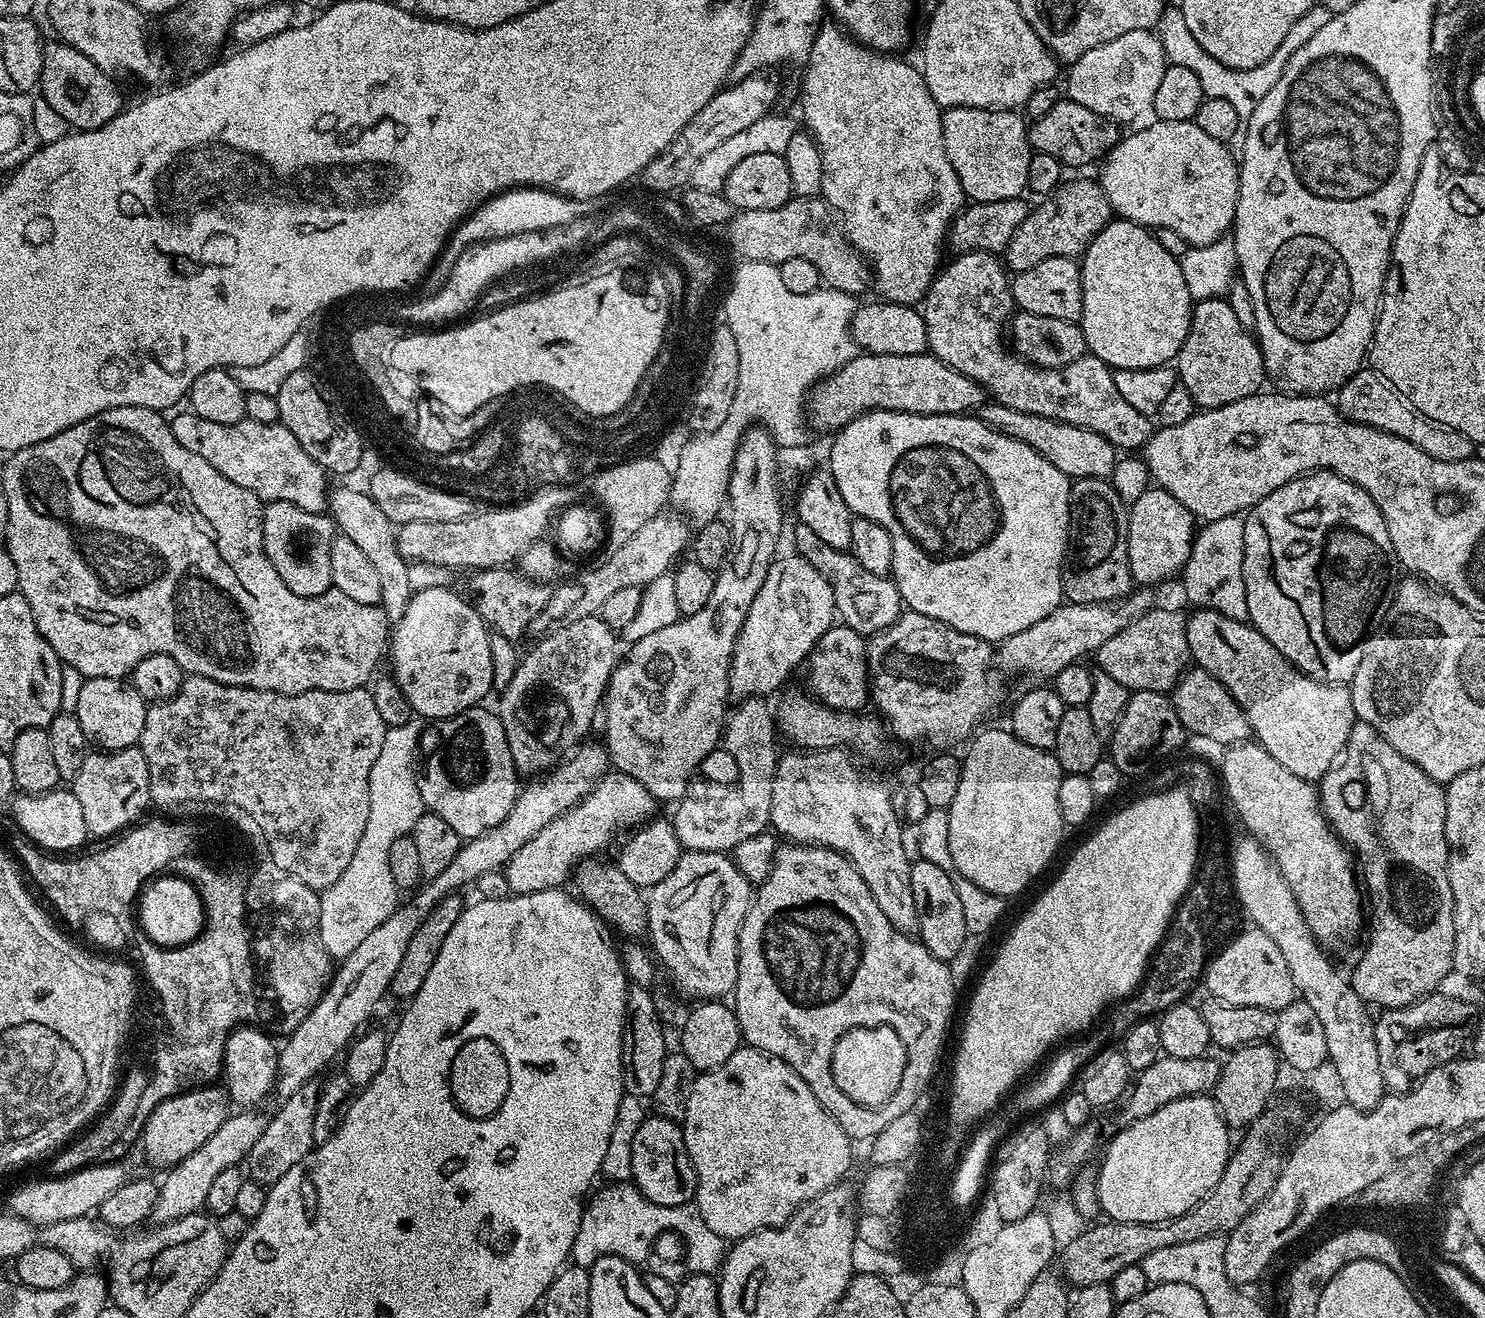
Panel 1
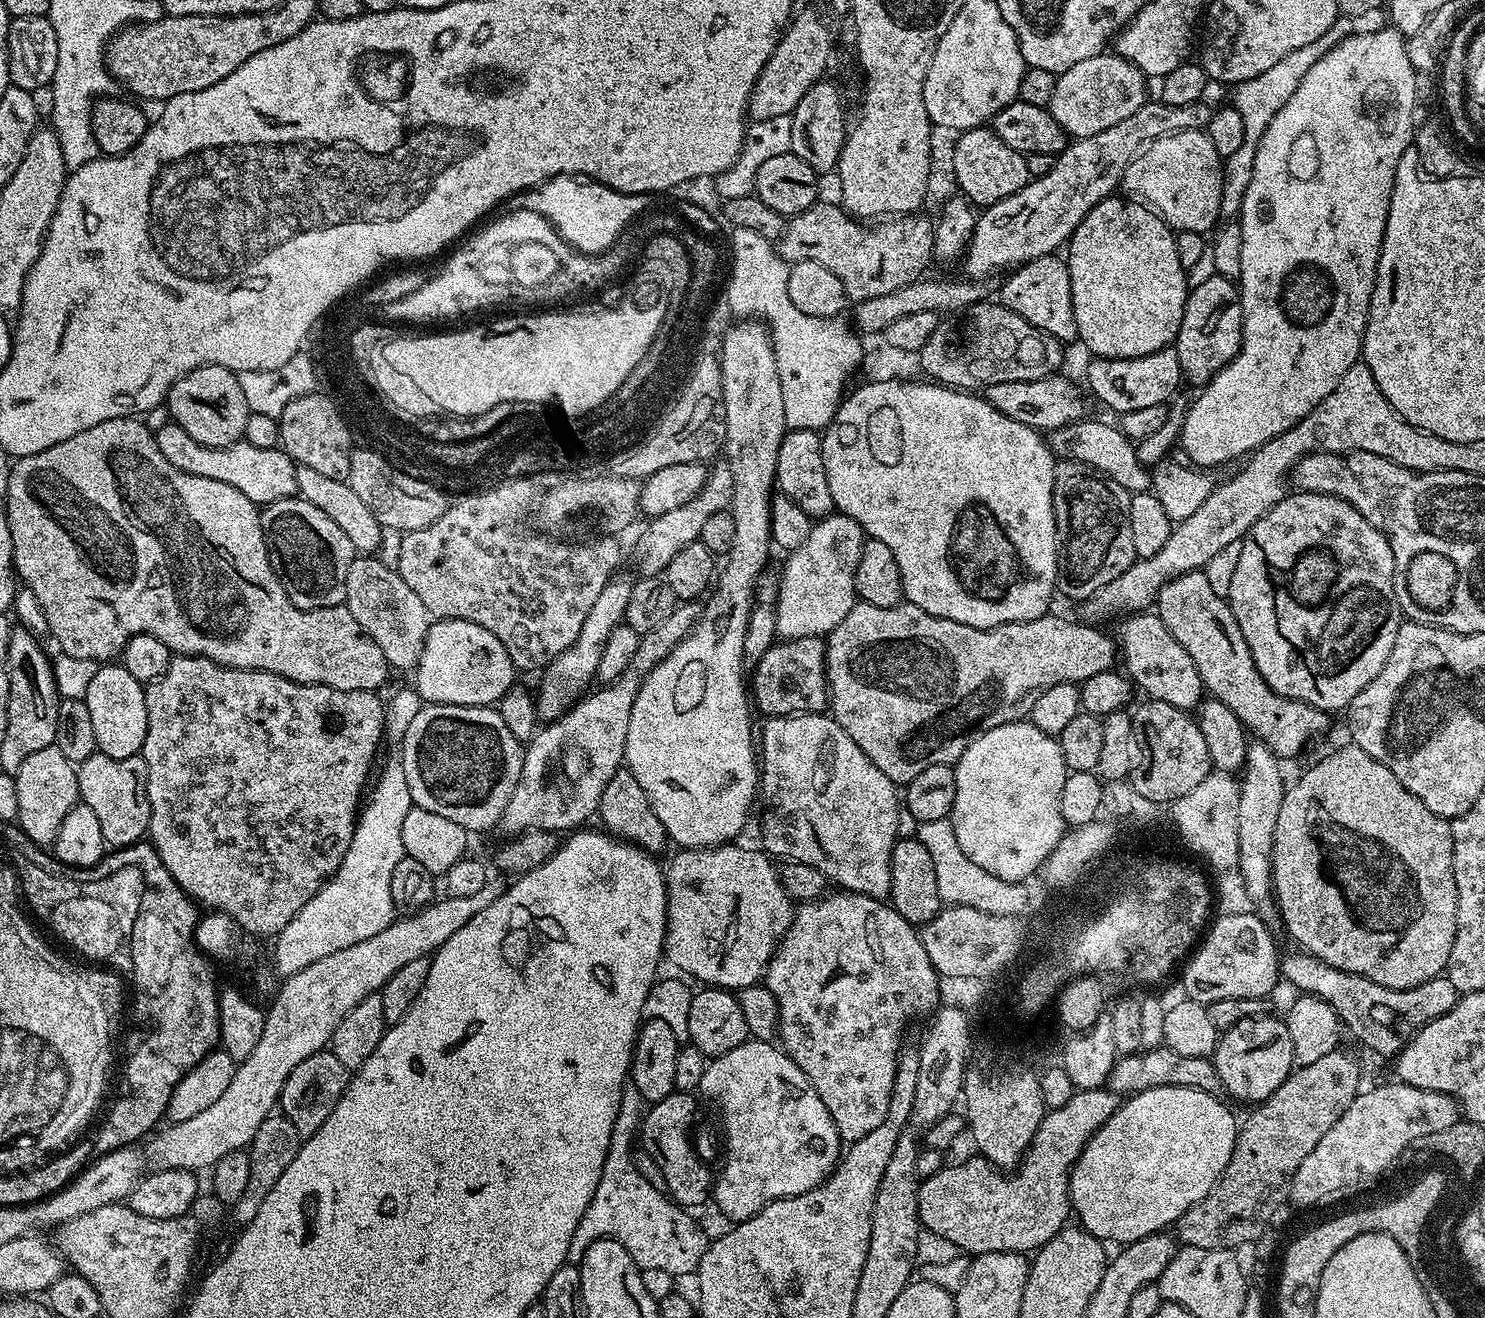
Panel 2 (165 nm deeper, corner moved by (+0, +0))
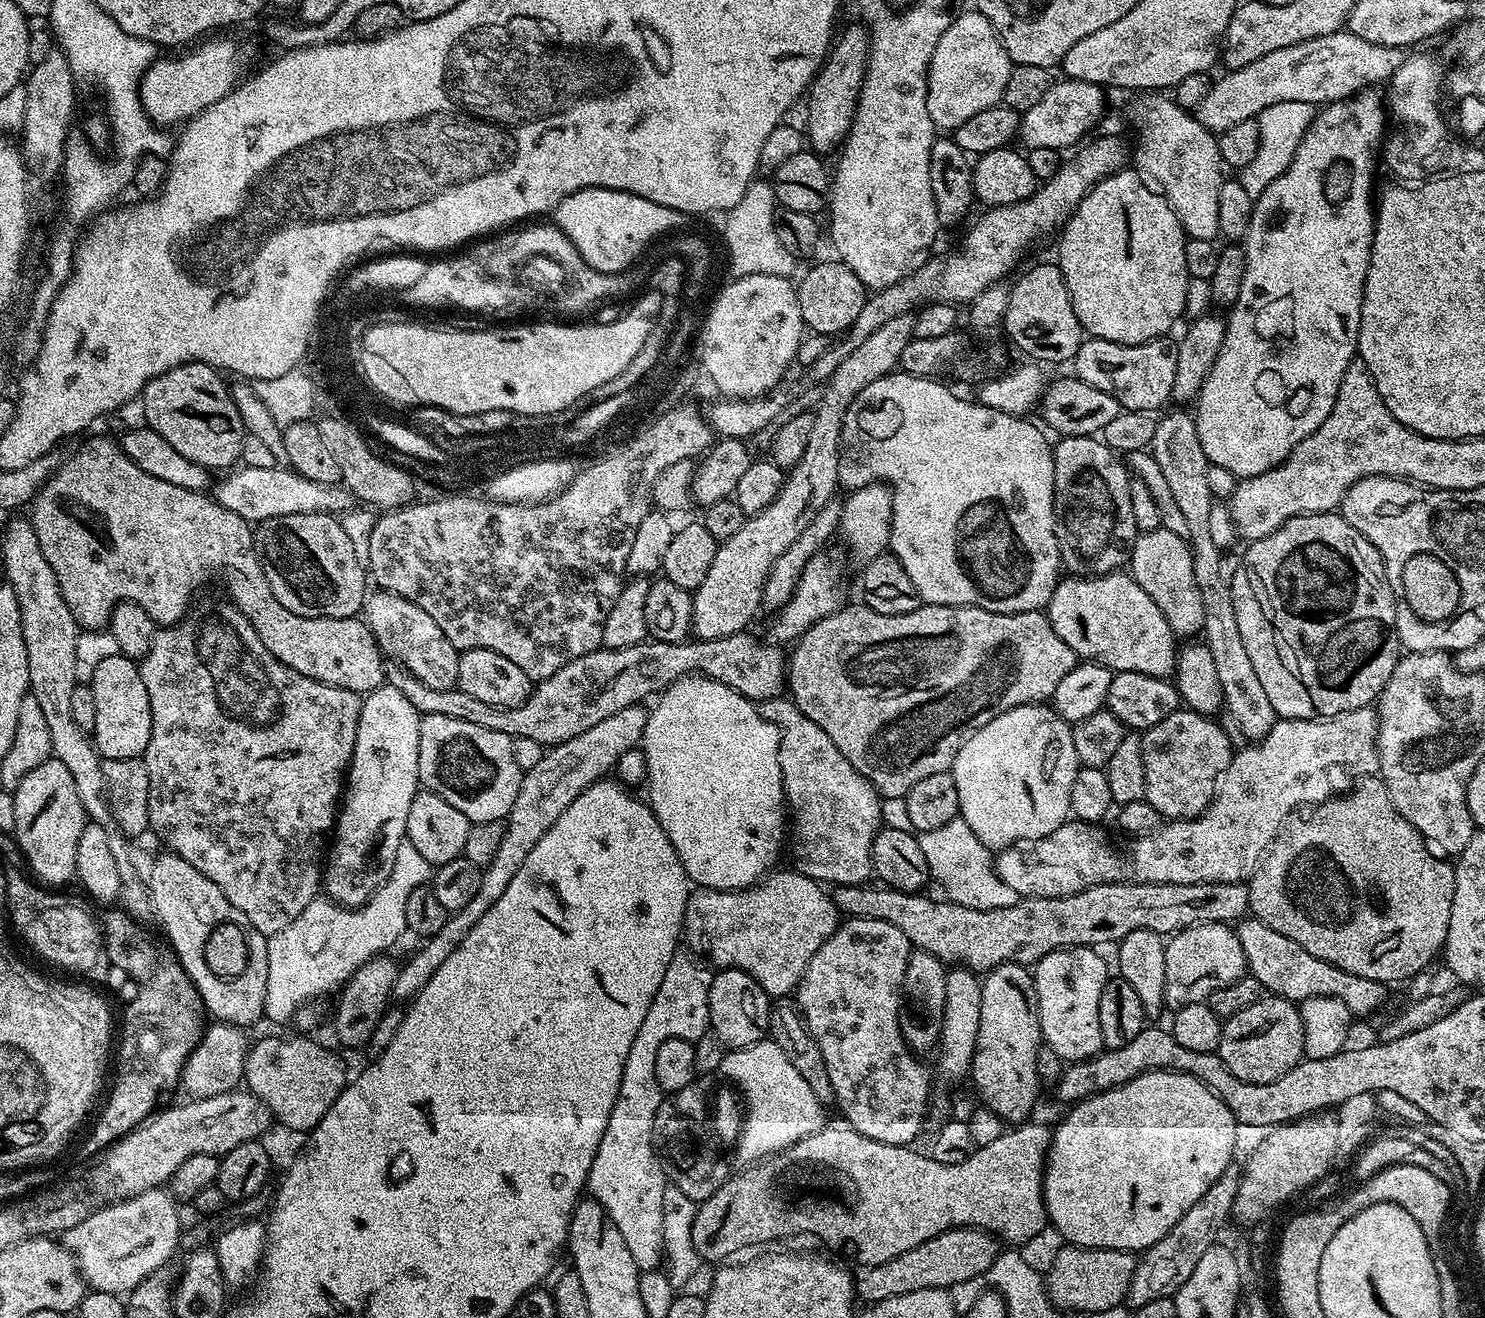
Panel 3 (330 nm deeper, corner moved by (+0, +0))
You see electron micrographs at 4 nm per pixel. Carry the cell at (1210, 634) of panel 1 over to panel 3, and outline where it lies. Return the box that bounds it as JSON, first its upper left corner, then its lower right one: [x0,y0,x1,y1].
[1130,526,1204,638]

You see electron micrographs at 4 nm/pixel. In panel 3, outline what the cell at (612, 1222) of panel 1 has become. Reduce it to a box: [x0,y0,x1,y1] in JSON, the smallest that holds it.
[587,950,713,1270]

